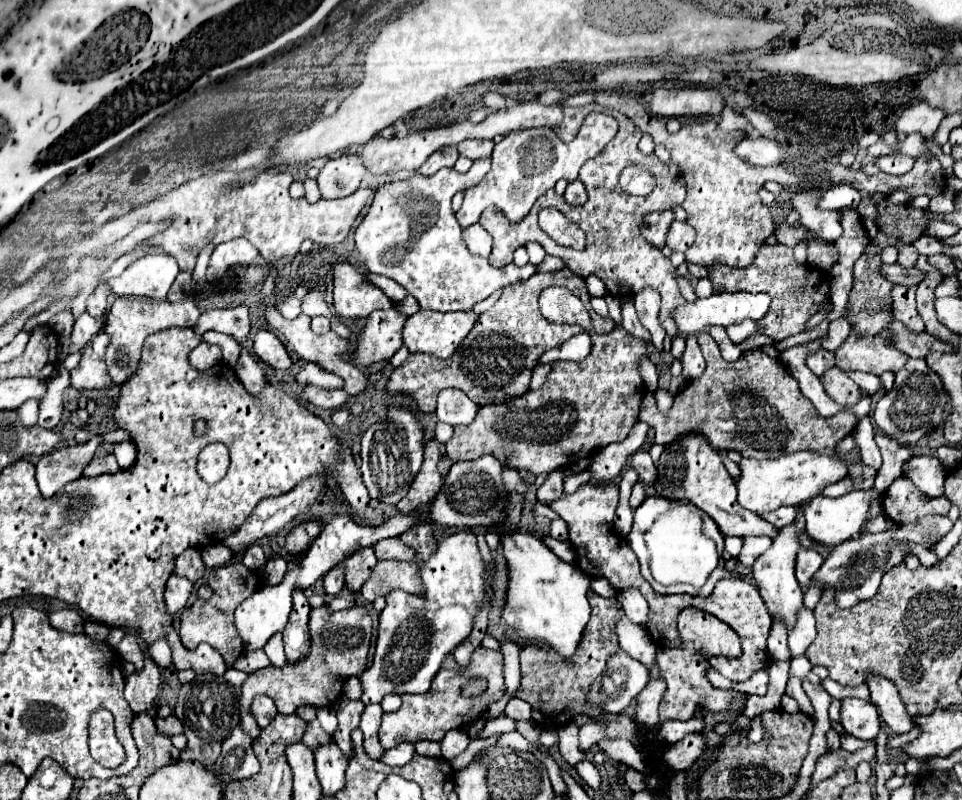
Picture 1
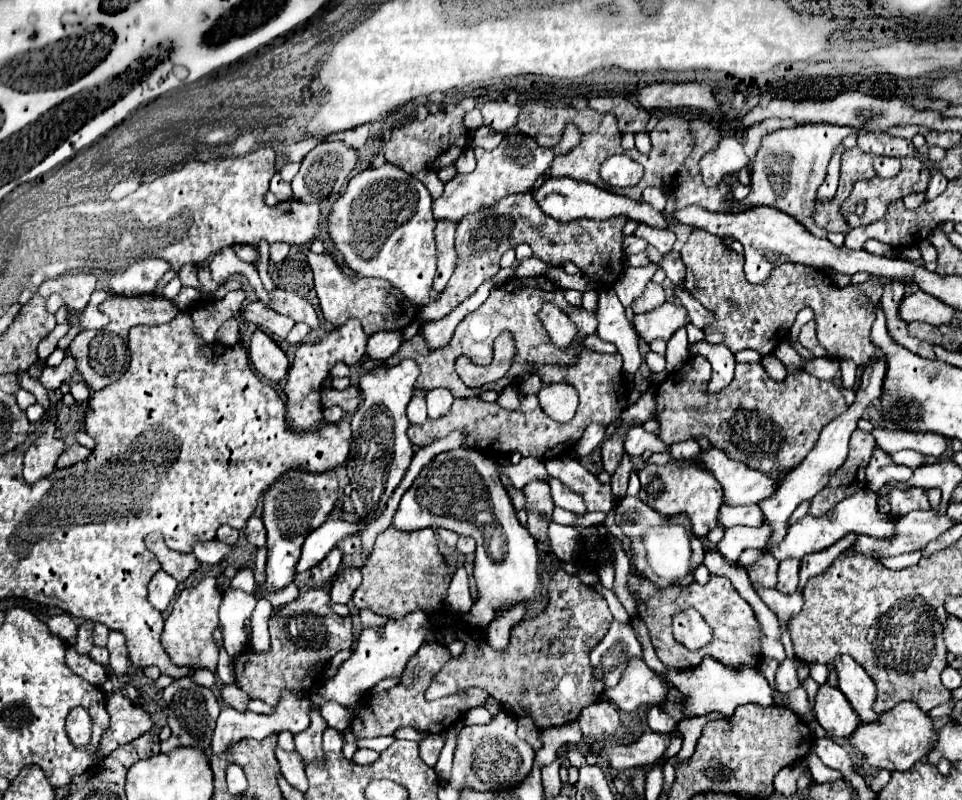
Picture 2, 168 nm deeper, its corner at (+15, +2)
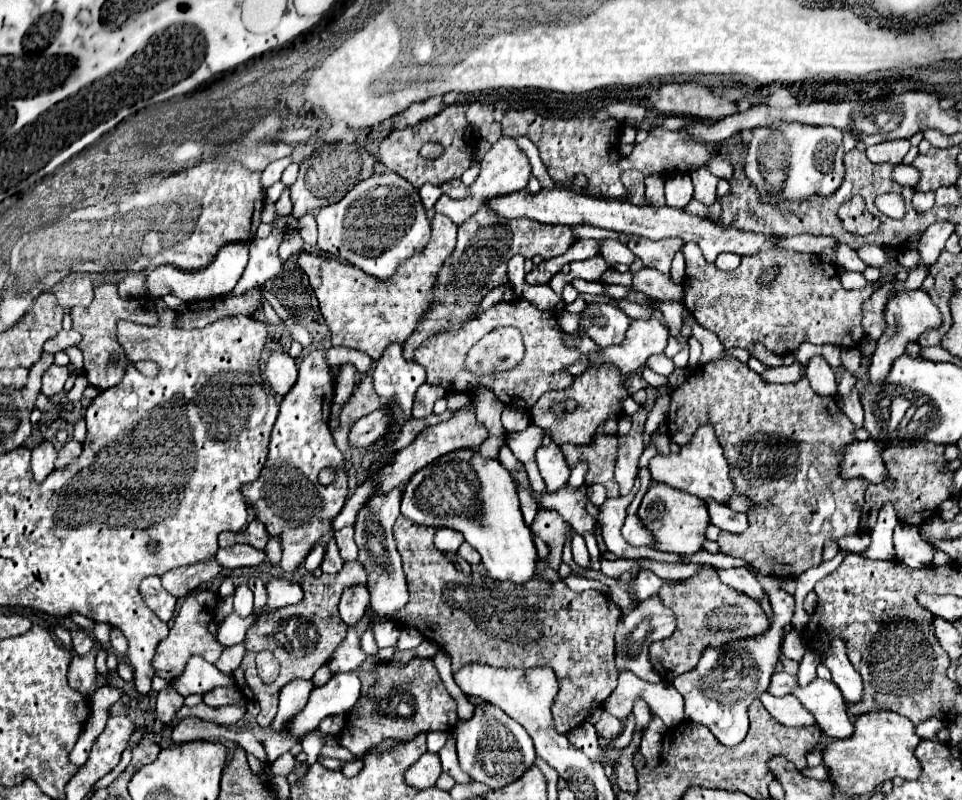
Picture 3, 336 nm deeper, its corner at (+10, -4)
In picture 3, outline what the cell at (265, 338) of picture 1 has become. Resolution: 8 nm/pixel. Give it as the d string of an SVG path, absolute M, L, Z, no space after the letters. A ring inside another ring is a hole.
M272 352L264 364L264 374L266 374L272 390L278 392L280 396L284 396L296 384L298 364L284 352Z

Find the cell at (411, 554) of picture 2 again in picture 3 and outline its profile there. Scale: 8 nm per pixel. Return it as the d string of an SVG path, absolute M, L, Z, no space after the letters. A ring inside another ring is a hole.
M542 510L538 512L534 524L530 526L532 532L536 532L546 544L548 544L548 558L538 564L536 576L532 578L534 586L528 592L526 586L510 586L508 582L494 582L486 574L480 572L458 572L456 566L440 552L434 548L434 528L432 526L418 526L410 522L408 518L400 515L394 524L394 539L398 552L404 562L404 574L408 580L408 590L410 590L410 602L394 614L394 620L400 622L402 626L414 626L424 634L424 638L436 642L444 652L450 654L452 658L452 670L456 672L458 668L470 664L470 662L482 662L488 666L496 668L534 668L534 666L550 666L556 672L560 690L551 707L556 730L560 734L566 734L568 730L580 726L582 722L588 720L590 706L594 700L604 702L612 690L616 688L618 680L618 670L614 666L614 632L616 624L622 616L620 608L610 600L610 612L608 612L608 596L602 592L584 592L576 594L572 592L566 584L540 584L542 572L546 568L558 570L562 564L562 546L566 540L566 534L570 532L570 526L562 520L562 516L554 510Z

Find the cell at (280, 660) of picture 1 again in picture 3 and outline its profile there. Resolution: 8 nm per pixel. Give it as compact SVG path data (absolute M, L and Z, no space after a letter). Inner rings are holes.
M270 536L270 542L268 542L266 550L268 550L266 554L270 556L268 562L280 562L280 558L282 558L282 546L280 546L280 538L278 536Z

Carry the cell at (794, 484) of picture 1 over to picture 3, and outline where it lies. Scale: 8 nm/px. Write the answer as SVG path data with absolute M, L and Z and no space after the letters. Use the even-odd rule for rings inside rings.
M710 424L700 426L696 430L696 434L692 436L692 440L686 446L682 446L678 454L654 456L648 470L650 470L650 476L654 482L678 488L678 490L694 494L698 498L714 498L716 502L724 504L734 494L734 486L728 476L728 462L722 454L722 448L720 448L720 444L714 436L714 428Z

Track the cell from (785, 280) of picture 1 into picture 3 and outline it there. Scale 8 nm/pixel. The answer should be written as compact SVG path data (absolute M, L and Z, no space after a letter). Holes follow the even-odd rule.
M694 242L682 246L682 254L686 260L686 276L684 276L684 306L696 318L702 328L712 330L724 348L752 348L754 342L762 342L768 350L778 356L794 352L802 342L810 344L834 344L842 348L856 348L864 338L862 330L862 304L870 298L876 286L866 286L862 290L844 290L840 284L840 274L834 264L822 262L814 254L800 254L788 250L766 250L766 254L742 256L740 266L734 272L722 272L714 264L708 264ZM770 266L778 266L778 278L770 282L770 286L758 286L758 278L762 270L770 270Z

